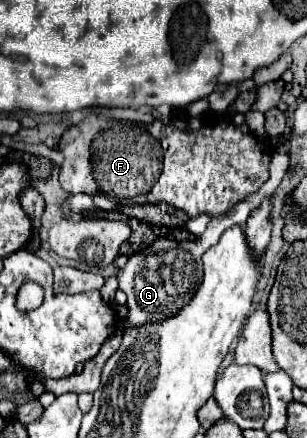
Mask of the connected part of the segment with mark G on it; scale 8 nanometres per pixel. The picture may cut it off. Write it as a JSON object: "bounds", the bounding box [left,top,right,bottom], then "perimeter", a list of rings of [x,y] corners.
{"bounds":[119,154,289,328],"perimeter":[[[273,154],[271,156],[271,164],[269,164],[269,180],[263,184],[263,188],[259,188],[259,192],[255,192],[253,196],[249,196],[247,200],[243,200],[243,204],[235,204],[235,208],[231,208],[231,212],[225,212],[223,216],[215,216],[211,218],[207,230],[201,236],[195,236],[193,240],[161,240],[155,242],[153,246],[149,246],[145,252],[131,256],[125,270],[119,274],[119,290],[123,290],[127,294],[127,316],[121,320],[121,328],[139,328],[145,324],[155,324],[163,318],[171,318],[175,314],[179,314],[179,310],[183,306],[187,306],[187,302],[195,296],[195,290],[199,288],[201,280],[203,280],[203,266],[201,266],[201,256],[203,252],[217,244],[219,236],[225,232],[225,228],[229,226],[243,226],[249,212],[253,208],[257,208],[261,204],[263,198],[269,198],[279,182],[283,180],[283,176],[289,170],[289,156],[285,154]]]}

